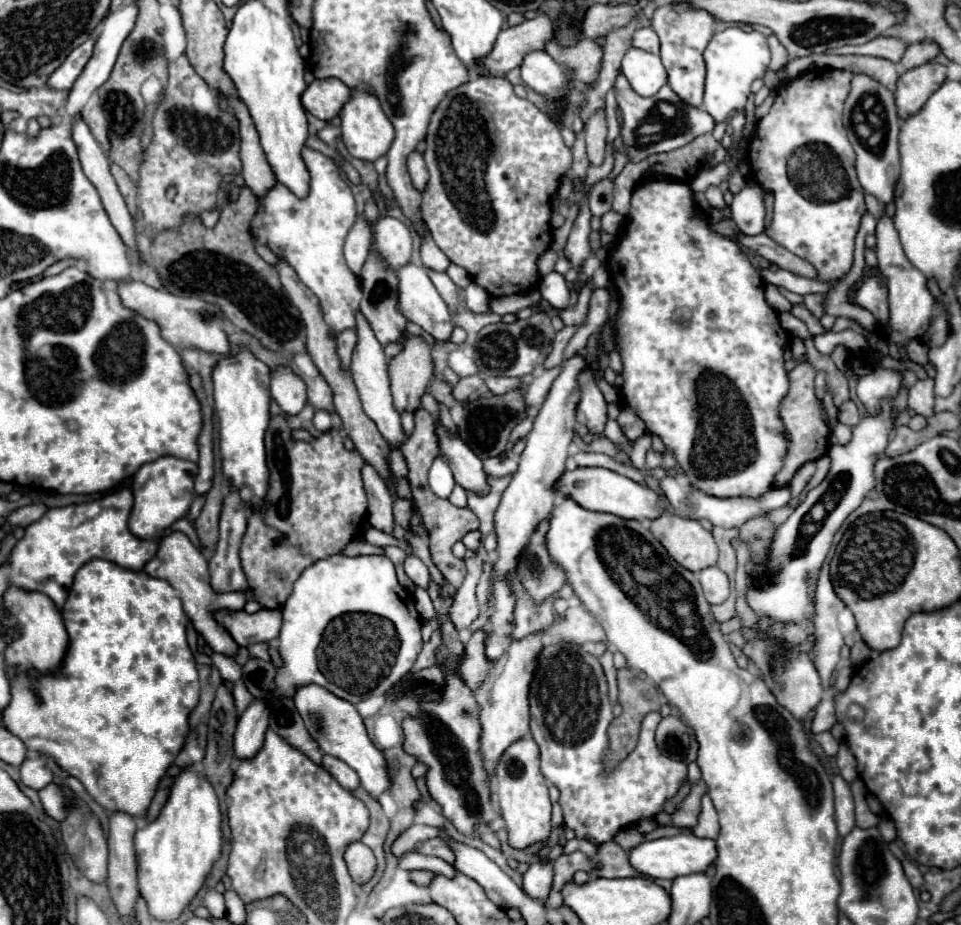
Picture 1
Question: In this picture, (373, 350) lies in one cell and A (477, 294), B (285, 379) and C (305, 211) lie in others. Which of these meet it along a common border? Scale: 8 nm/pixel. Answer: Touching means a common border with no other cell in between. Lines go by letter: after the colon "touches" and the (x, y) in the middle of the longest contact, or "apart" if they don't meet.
A: apart
B: apart
C: touches (355, 317)

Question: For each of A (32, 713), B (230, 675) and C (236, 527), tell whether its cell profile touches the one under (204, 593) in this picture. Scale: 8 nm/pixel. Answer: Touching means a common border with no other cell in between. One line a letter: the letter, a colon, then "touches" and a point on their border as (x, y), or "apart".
A: touches (172, 587)
B: touches (224, 655)
C: touches (213, 587)

